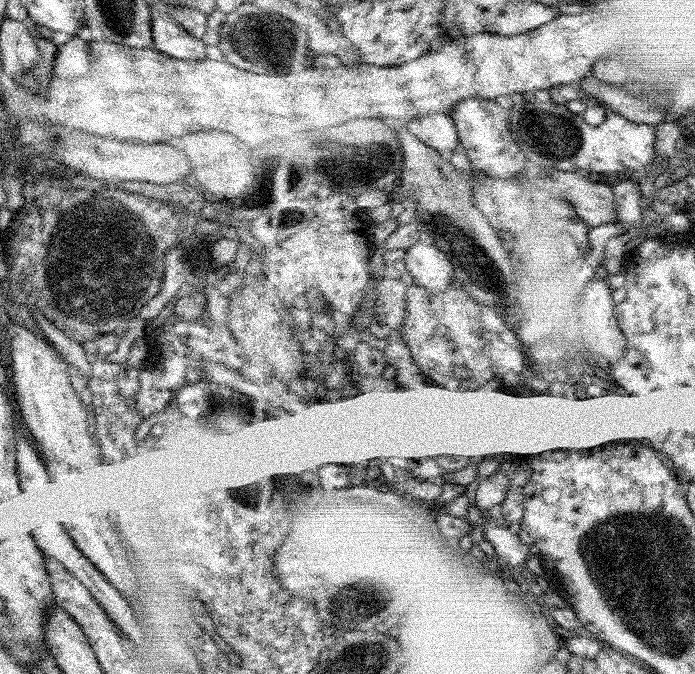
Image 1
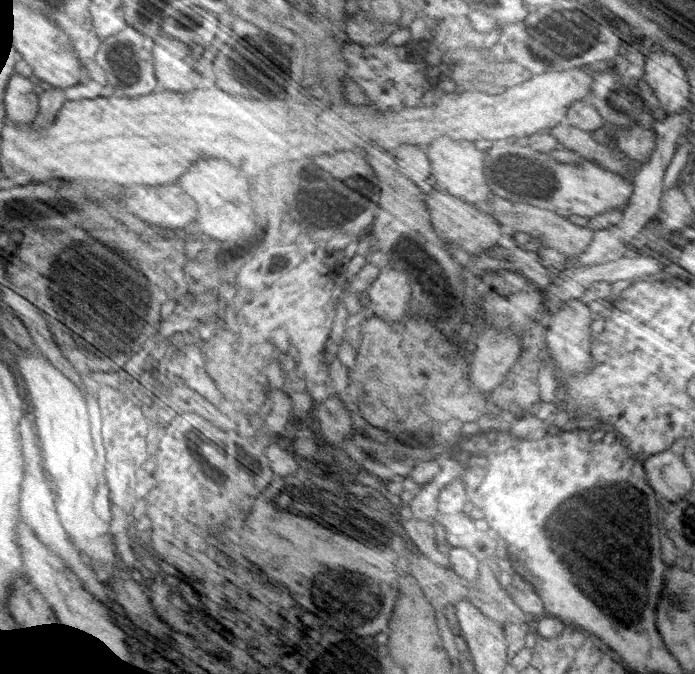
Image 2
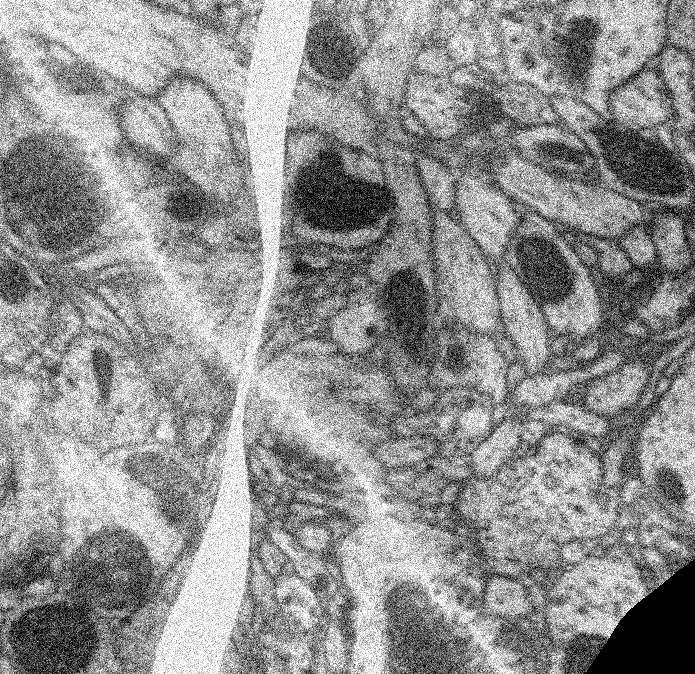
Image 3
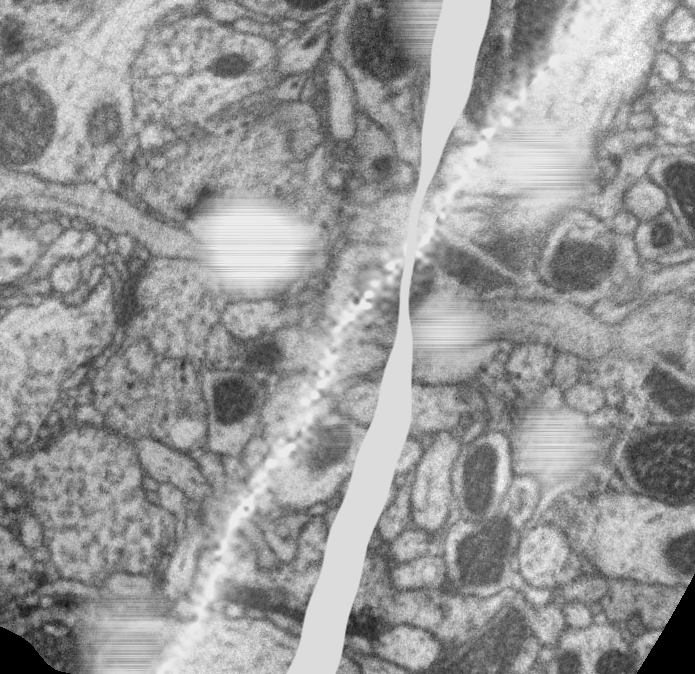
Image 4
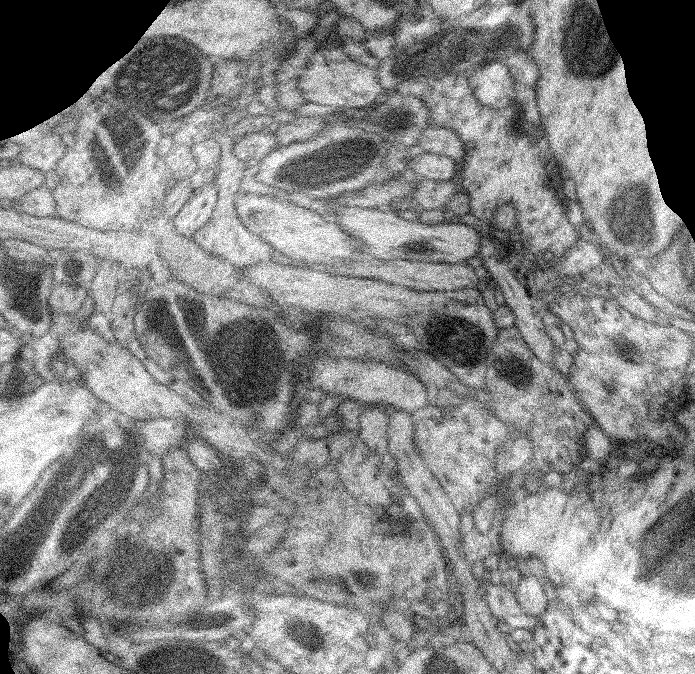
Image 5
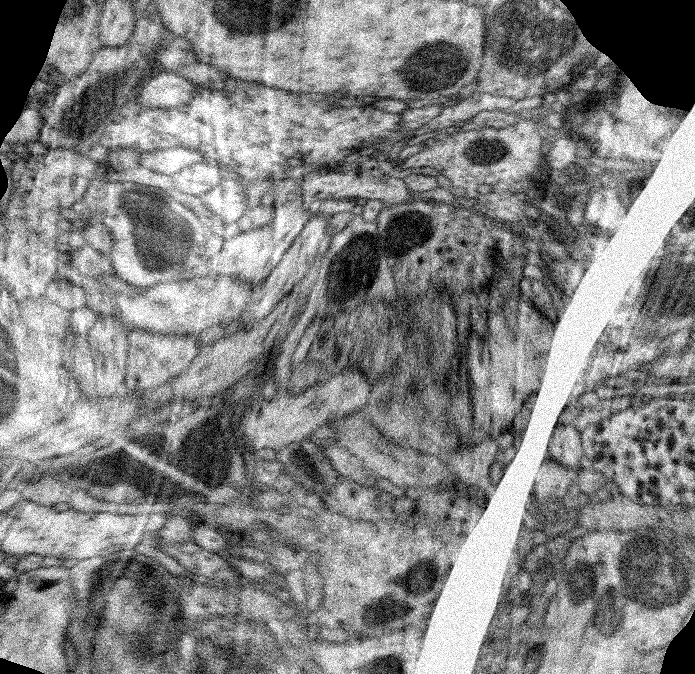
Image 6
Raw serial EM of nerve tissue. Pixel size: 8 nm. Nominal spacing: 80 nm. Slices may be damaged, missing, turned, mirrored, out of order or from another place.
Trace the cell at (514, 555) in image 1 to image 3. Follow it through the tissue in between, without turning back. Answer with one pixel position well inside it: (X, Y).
(307, 565)

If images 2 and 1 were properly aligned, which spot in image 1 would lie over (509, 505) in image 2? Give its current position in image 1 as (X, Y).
(542, 511)

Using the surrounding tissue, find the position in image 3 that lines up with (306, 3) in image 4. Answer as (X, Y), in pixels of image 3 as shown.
(27, 283)

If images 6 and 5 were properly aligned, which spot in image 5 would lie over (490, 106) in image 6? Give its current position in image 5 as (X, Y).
(645, 298)

